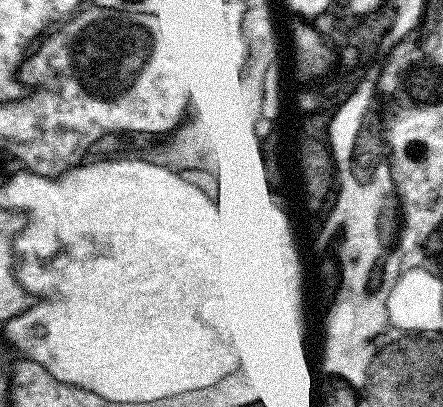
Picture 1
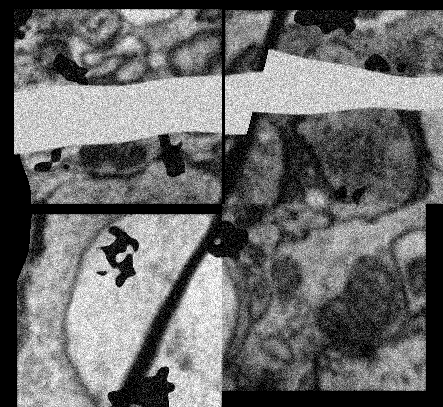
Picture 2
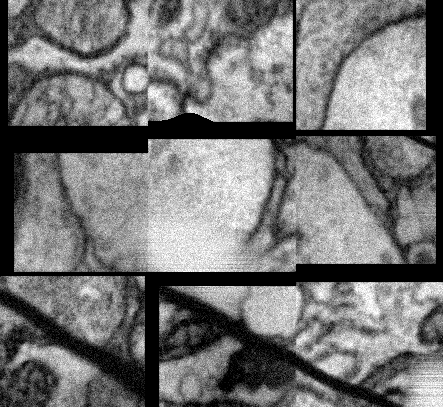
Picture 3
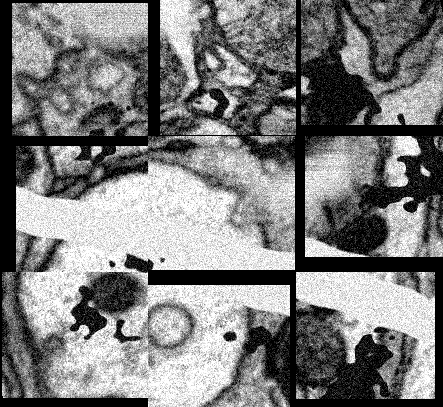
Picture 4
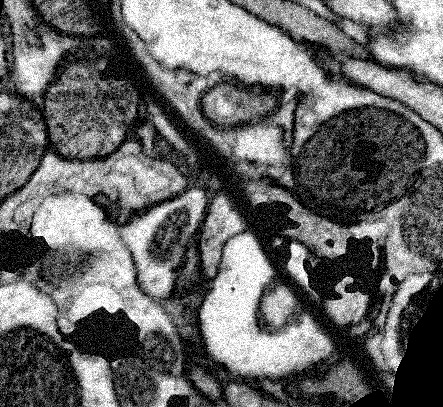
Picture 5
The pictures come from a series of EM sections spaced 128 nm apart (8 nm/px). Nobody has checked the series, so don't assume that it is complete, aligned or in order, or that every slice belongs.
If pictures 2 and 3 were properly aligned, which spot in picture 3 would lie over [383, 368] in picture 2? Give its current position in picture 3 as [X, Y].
[266, 58]

